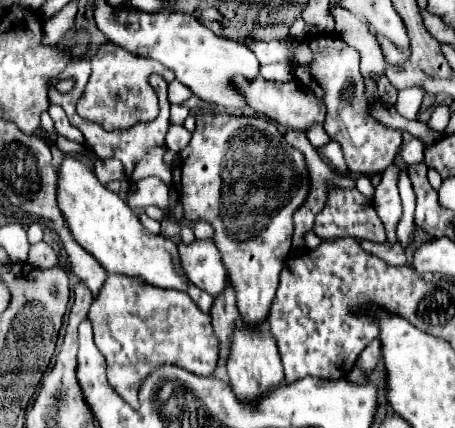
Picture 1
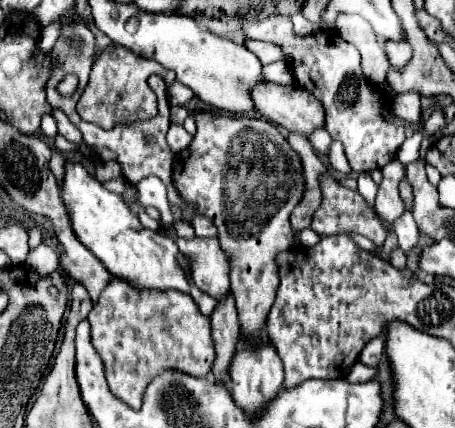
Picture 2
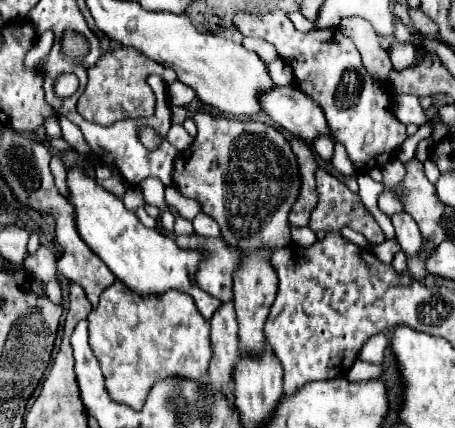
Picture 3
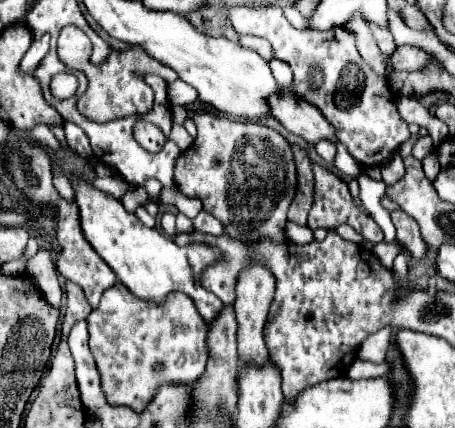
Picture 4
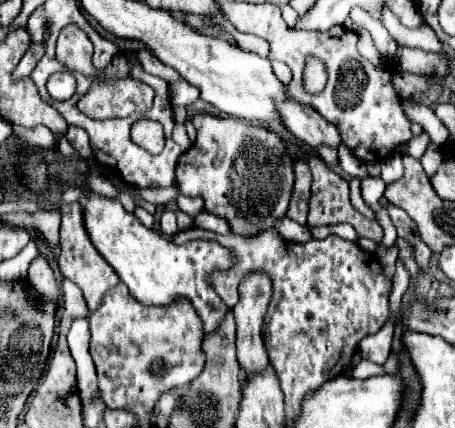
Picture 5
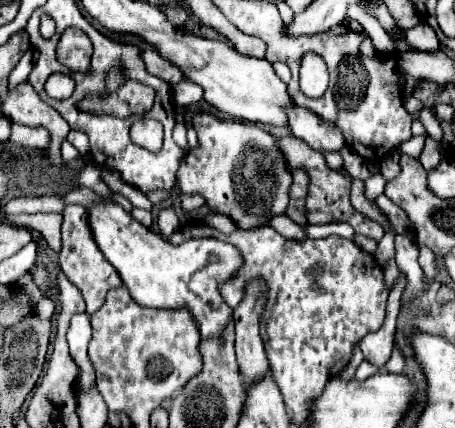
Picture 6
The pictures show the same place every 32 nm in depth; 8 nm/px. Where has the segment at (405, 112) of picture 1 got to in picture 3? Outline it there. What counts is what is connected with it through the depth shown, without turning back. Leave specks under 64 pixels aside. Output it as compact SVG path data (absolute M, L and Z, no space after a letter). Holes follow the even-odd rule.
M412 94L394 96L394 112L396 112L396 118L404 124L422 126L426 122L420 100L418 100L418 96L412 96Z

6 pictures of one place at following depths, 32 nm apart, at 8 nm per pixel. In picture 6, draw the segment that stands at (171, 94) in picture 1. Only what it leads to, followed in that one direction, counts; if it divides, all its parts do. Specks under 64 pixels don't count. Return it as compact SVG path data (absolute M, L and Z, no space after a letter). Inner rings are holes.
M180 80L180 84L172 86L172 96L176 106L192 106L202 100L202 88L188 80Z

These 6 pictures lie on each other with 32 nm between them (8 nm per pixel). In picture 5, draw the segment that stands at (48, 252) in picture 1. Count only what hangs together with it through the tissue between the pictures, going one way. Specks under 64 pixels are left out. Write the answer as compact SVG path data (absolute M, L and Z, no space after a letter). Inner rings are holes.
M38 254L32 261L28 269L28 279L44 300L58 306L58 302L60 302L60 282L54 278L54 272L50 268L46 254Z

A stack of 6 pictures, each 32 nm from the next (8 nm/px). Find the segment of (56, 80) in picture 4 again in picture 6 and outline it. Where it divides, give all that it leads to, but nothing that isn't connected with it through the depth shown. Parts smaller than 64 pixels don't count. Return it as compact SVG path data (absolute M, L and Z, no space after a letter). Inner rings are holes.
M52 74L52 76L46 80L46 92L48 92L52 98L64 100L64 98L72 96L72 92L74 92L74 80L72 80L68 74Z

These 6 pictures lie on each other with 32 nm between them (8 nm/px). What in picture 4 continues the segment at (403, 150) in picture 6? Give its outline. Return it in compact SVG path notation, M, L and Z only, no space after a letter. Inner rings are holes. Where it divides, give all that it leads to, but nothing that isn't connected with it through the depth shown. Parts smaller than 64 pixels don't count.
M424 136L424 138L420 138L416 144L414 144L414 150L412 150L412 156L414 158L418 158L418 160L424 160L426 156L428 156L428 152L432 150L432 138L430 136Z

